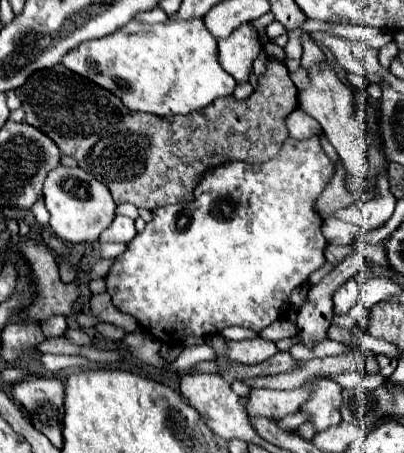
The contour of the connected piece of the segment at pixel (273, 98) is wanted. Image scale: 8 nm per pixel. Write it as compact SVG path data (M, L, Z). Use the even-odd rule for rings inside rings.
M267 59L265 63L265 71L263 75L259 75L259 87L253 91L251 97L247 99L235 99L233 95L227 95L227 97L221 97L221 99L215 99L211 105L195 111L195 113L189 113L189 115L177 115L177 117L159 117L159 115L151 115L151 113L137 113L137 111L131 111L127 109L121 99L117 95L111 95L107 89L79 77L77 73L65 69L65 67L53 67L53 69L43 69L43 71L37 71L33 73L25 85L19 87L19 95L21 95L21 103L23 103L23 111L25 111L25 121L29 125L35 125L37 129L41 129L45 135L49 135L57 147L61 149L63 155L69 155L69 157L75 157L79 167L87 173L91 173L97 181L105 183L115 199L115 203L133 203L137 207L145 207L149 211L153 211L155 207L159 205L169 205L169 203L181 203L181 201L187 201L191 195L193 195L193 187L195 183L199 181L199 175L217 167L217 165L223 165L227 161L233 161L233 159L239 159L239 161L247 161L247 163L263 163L267 159L271 159L271 155L277 155L281 143L283 143L283 137L287 139L289 133L287 133L287 127L285 127L285 117L297 109L299 101L297 101L297 87L293 85L293 81L289 79L289 71L285 67L285 63L281 59Z

